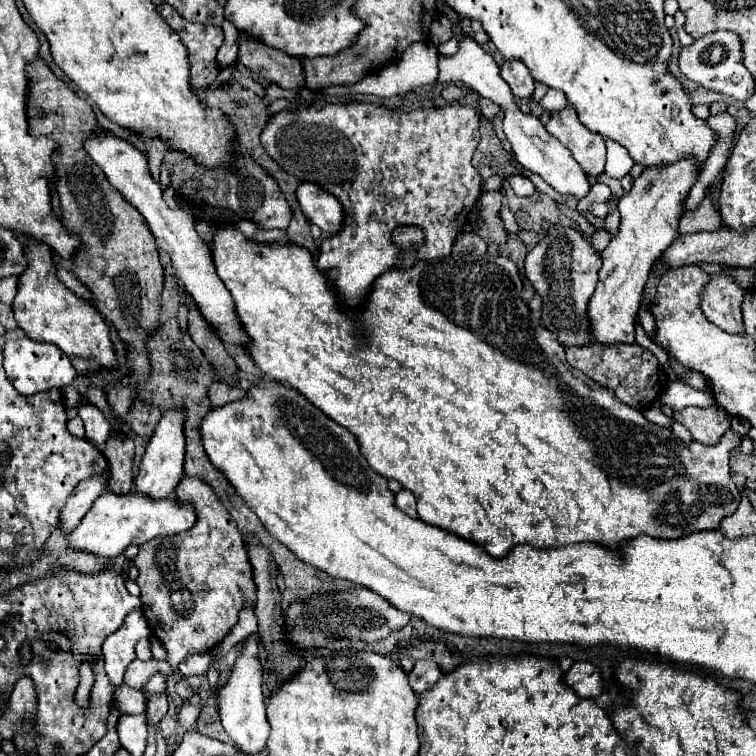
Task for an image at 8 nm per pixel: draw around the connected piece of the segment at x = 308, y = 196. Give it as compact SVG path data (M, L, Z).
M302 182L296 188L296 198L304 216L324 232L336 234L342 228L342 206L330 192L324 192L316 184Z

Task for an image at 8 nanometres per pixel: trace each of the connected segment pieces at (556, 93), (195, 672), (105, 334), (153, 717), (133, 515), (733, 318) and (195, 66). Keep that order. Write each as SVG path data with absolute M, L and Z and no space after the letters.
M548 90L546 94L544 94L544 98L538 102L544 110L550 110L550 112L556 112L556 110L562 110L562 108L566 108L568 106L568 100L566 100L566 96L564 96L564 92L560 92L560 90Z
M194 654L188 656L182 664L180 664L180 674L182 676L204 676L210 668L212 656L210 654Z
M22 236L20 240L26 244L28 266L26 272L22 272L22 276L18 278L18 292L12 304L18 326L28 334L28 338L38 342L52 342L72 362L76 358L74 368L78 370L78 374L84 374L86 370L96 370L100 366L116 366L106 320L90 302L74 296L74 292L70 292L70 288L66 288L58 280L54 250L40 240L32 240L26 236Z
M154 694L148 696L148 708L146 708L146 716L148 716L148 724L156 724L164 718L164 714L168 712L168 700L166 694Z
M104 492L94 500L90 512L82 518L78 528L68 536L70 548L94 554L98 558L116 558L124 554L130 544L144 544L158 536L172 536L188 530L196 522L196 514L192 508L174 504L174 498L152 500L142 494L126 494L116 496L112 492Z
M714 276L702 294L702 310L710 322L726 332L742 334L742 300L746 290L732 276Z
M162 4L160 16L166 20L166 24L178 32L182 38L182 44L188 48L190 54L190 84L196 92L198 88L210 88L218 76L218 64L216 64L216 52L224 42L222 28L218 26L204 26L186 22L172 6Z

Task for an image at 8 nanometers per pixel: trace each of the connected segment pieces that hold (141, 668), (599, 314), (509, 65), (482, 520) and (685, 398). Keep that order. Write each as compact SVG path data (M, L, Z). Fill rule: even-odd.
M132 660L130 664L128 664L128 668L126 668L126 674L124 674L124 678L126 678L126 684L128 686L132 686L132 688L136 688L136 690L142 690L144 688L144 684L148 682L148 678L152 676L152 674L156 674L156 672L162 672L162 674L166 674L166 676L170 676L172 674L172 668L166 664L166 660L148 660L148 662L142 662L142 660Z
M690 156L668 164L666 168L644 168L642 174L634 178L630 192L620 198L620 228L602 250L604 264L600 268L600 280L588 302L590 340L594 344L634 342L634 320L648 272L672 240L678 238L678 222L684 214L684 202L698 176L700 168L690 160Z
M508 60L500 68L502 78L510 84L512 94L516 98L530 98L534 92L534 78L530 76L530 70L520 60Z
M220 224L212 236L212 258L218 276L230 290L236 316L242 324L242 330L248 336L244 352L256 362L256 366L270 378L290 384L300 394L304 394L314 406L318 406L328 418L348 428L360 442L360 452L384 478L398 480L404 488L414 492L418 504L418 518L422 522L434 524L442 530L448 530L464 540L470 540L482 546L490 556L502 558L518 544L530 544L536 548L568 546L576 542L600 542L616 548L622 540L636 538L638 534L648 534L652 538L680 538L700 530L718 528L724 516L736 512L740 504L740 490L734 488L734 480L728 466L728 454L734 446L742 442L736 432L726 432L722 440L714 446L704 446L696 440L684 444L676 438L670 428L648 422L642 412L618 402L614 392L590 380L586 374L566 366L564 346L558 344L558 338L544 328L538 320L532 322L530 308L522 300L522 276L516 264L500 254L450 254L442 258L442 278L440 278L440 260L416 260L410 268L390 268L386 274L374 280L370 292L358 308L346 308L336 288L330 284L326 272L322 272L314 256L298 244L268 244L254 242L244 236L234 224Z
M668 382L666 390L660 396L660 402L670 406L672 410L682 410L688 406L700 406L700 408L708 408L714 404L714 396L710 392L700 392L690 388L684 382Z

